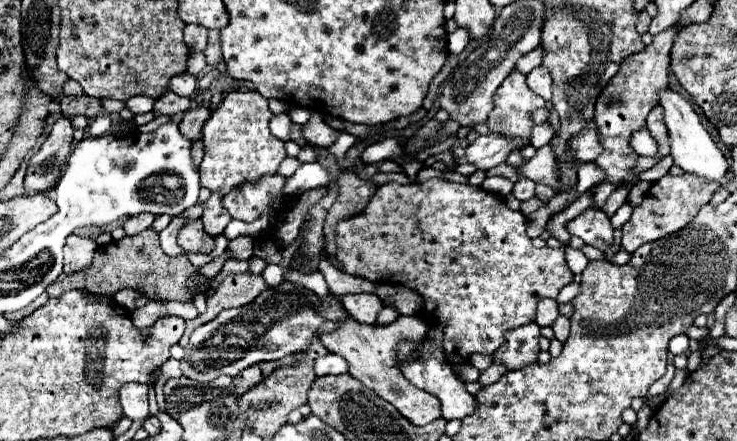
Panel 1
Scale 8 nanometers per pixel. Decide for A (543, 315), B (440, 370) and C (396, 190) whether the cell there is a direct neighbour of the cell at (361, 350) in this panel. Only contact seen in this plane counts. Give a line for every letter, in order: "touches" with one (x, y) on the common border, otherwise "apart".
A: apart
B: touches (421, 389)
C: touches (425, 320)

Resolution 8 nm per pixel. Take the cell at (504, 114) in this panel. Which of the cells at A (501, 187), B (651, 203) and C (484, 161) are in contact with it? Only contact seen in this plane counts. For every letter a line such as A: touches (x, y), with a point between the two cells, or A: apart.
A: apart
B: apart
C: touches (508, 136)

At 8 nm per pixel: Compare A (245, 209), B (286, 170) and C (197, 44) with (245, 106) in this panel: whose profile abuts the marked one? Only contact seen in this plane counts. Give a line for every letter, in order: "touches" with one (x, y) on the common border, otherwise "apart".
A: touches (249, 181)
B: touches (279, 165)
C: apart

